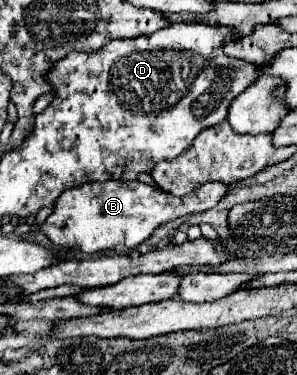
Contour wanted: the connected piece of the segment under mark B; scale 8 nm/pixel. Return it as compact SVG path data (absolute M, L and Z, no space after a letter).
M105 181L83 183L63 191L55 203L53 213L41 225L41 231L51 243L63 249L79 249L83 253L97 253L105 249L133 249L141 245L155 227L177 217L213 209L229 191L227 183L205 183L185 197L173 197L165 191L155 191L151 185L139 181Z

